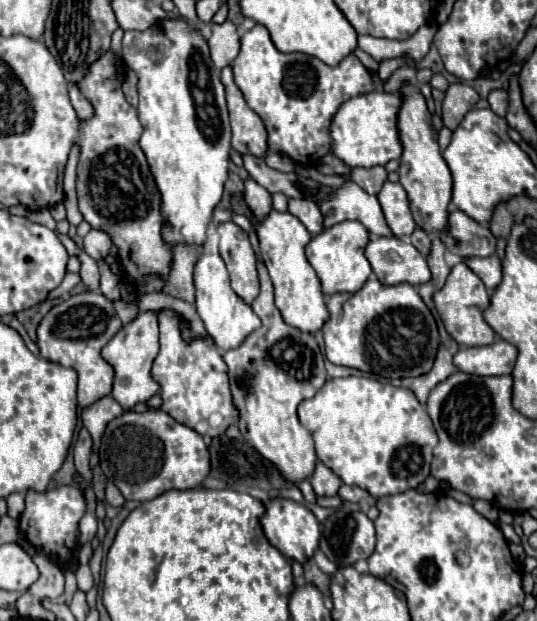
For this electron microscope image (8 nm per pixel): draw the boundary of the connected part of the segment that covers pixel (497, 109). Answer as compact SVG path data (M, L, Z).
M493 90L487 100L491 104L491 110L497 116L505 116L507 114L507 104L509 104L509 92L507 90Z

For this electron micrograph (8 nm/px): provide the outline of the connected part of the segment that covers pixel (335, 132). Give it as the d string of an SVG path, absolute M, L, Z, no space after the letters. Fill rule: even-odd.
M373 90L363 96L347 100L333 118L333 128L331 128L333 154L351 168L371 168L377 164L385 166L389 160L401 158L403 144L397 128L401 102L403 96L399 92L391 94L385 90Z

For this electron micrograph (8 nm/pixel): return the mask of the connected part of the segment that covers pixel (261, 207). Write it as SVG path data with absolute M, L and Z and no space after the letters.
M249 178L245 182L243 198L245 198L245 206L251 210L251 222L253 224L257 224L269 216L269 212L273 208L271 194L263 186L259 186L255 180Z

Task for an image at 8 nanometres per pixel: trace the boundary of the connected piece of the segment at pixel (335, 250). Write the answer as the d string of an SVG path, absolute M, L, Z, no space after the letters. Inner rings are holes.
M339 222L327 230L323 230L319 236L315 236L309 246L305 248L307 260L317 272L323 292L335 294L335 292L357 292L367 278L371 276L371 264L365 258L365 246L369 244L369 232L359 222Z

